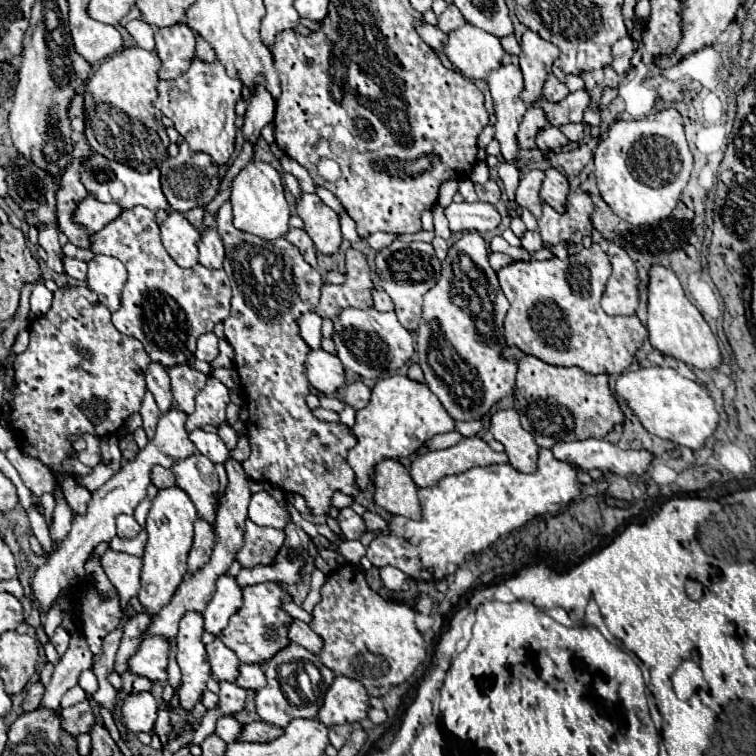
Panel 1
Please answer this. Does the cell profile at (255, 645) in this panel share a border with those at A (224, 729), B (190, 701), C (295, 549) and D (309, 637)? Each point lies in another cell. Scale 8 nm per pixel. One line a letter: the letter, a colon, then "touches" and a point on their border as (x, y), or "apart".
A: apart
B: apart
C: touches (258, 583)
D: touches (287, 630)

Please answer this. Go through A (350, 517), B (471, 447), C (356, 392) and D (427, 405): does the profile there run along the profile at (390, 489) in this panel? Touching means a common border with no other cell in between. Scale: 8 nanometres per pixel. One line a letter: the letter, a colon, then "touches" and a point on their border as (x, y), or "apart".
A: apart
B: touches (411, 478)
C: apart
D: touches (377, 464)

